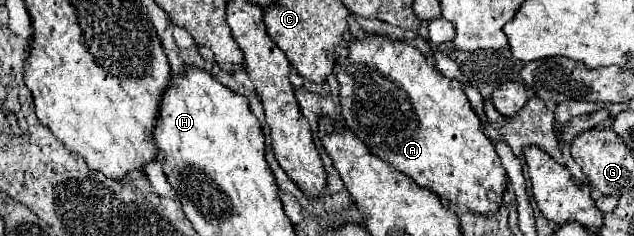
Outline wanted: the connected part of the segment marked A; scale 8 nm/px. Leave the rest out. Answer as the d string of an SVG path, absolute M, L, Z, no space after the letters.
M382 35L352 39L348 45L348 59L336 67L336 79L340 83L342 117L348 129L354 131L354 135L358 135L376 157L406 173L418 185L472 213L492 215L498 211L508 177L458 81L444 77L416 47Z

